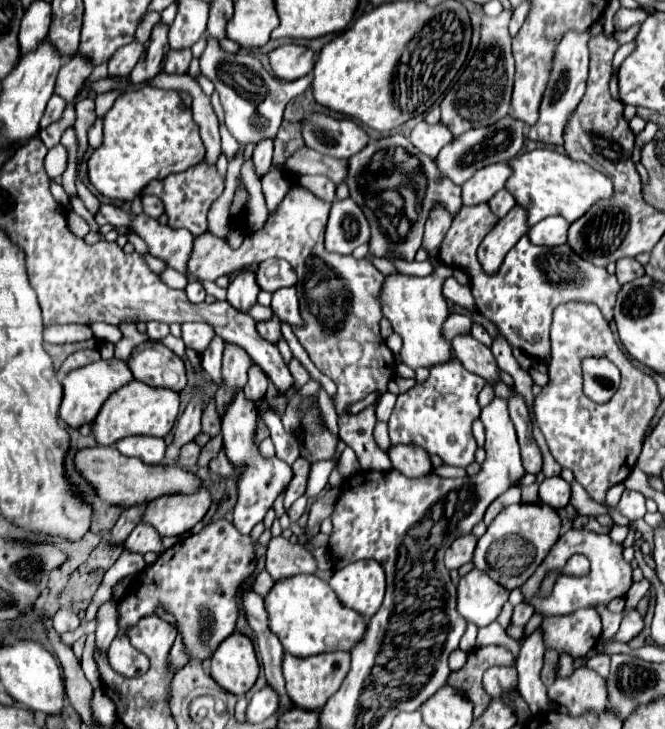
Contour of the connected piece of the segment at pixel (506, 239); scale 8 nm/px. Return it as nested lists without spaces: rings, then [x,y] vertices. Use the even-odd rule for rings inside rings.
[[[518,204],[504,216],[500,222],[490,230],[490,234],[482,240],[478,248],[478,258],[480,264],[486,272],[496,272],[506,256],[506,252],[528,232],[528,218],[524,208]]]

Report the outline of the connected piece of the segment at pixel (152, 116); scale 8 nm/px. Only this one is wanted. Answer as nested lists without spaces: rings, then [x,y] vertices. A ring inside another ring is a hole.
[[[144,86],[122,92],[104,116],[104,142],[88,160],[88,174],[94,188],[110,200],[132,202],[152,180],[184,172],[204,160],[204,144],[192,110],[184,106],[176,90]]]

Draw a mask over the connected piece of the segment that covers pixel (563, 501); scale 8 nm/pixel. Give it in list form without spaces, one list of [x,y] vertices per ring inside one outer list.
[[[560,476],[546,478],[540,484],[540,500],[544,504],[552,506],[554,510],[566,508],[568,502],[570,502],[570,484],[564,478],[560,478]]]

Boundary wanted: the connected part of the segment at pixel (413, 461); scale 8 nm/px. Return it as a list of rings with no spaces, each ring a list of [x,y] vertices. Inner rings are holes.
[[[414,444],[390,446],[388,456],[392,460],[392,466],[408,478],[420,478],[432,470],[428,452],[424,452],[424,448],[416,448]]]

